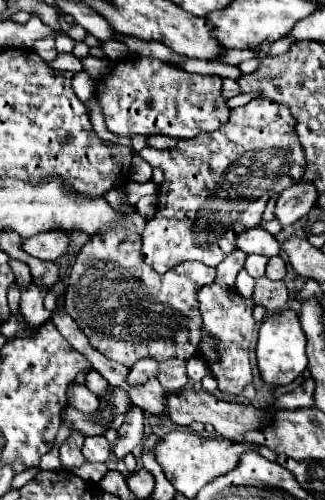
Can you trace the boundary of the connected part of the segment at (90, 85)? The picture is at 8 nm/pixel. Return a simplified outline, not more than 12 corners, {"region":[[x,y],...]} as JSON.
{"region":[[87,72],[73,76],[77,98],[89,106],[95,94],[95,80]]}

